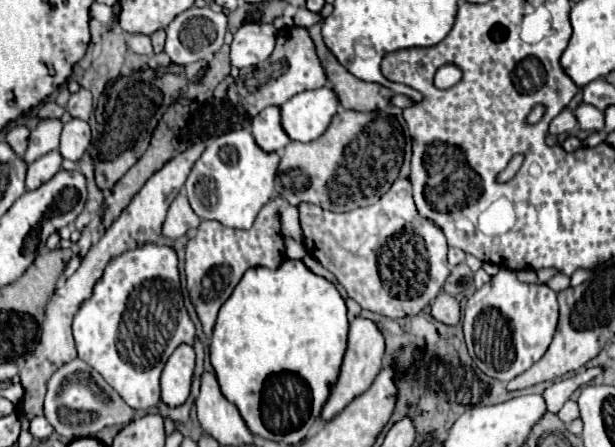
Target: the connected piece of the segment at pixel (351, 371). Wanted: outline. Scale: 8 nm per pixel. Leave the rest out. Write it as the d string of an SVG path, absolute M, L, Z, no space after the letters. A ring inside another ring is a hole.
M363 316L353 318L353 322L349 326L349 346L347 346L347 352L343 358L341 376L339 376L337 386L333 388L327 404L323 406L323 412L321 412L323 420L331 420L333 416L337 416L353 398L363 394L373 384L375 376L383 368L383 354L385 354L385 338L383 338L381 330L377 328L377 324Z

